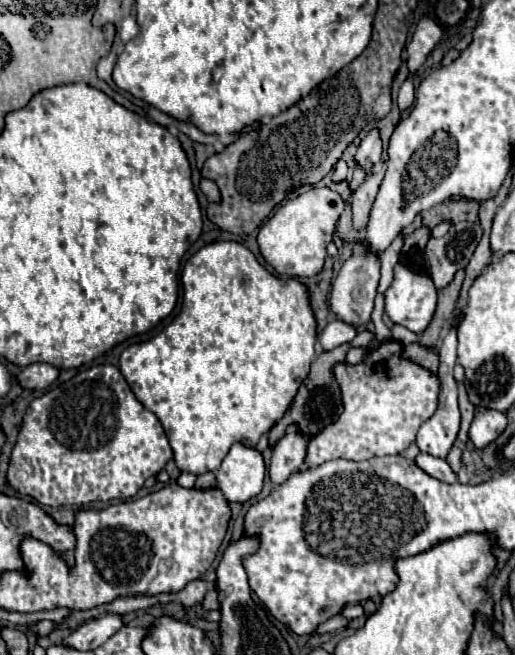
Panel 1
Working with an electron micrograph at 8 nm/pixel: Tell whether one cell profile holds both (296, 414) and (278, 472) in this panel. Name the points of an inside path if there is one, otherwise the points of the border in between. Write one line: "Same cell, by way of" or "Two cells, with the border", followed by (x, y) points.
Two cells, with the border (273, 448), (276, 446), (276, 443), (285, 435), (287, 428), (292, 425), (297, 425), (299, 427), (299, 432), (306, 438), (306, 441), (308, 441)

